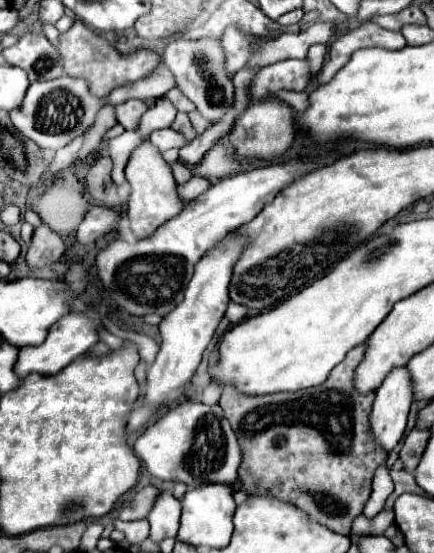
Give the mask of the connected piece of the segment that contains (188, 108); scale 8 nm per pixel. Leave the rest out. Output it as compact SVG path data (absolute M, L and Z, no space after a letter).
M172 88L170 92L166 92L166 98L176 106L178 112L192 112L192 110L196 110L194 102L190 102L178 88Z

